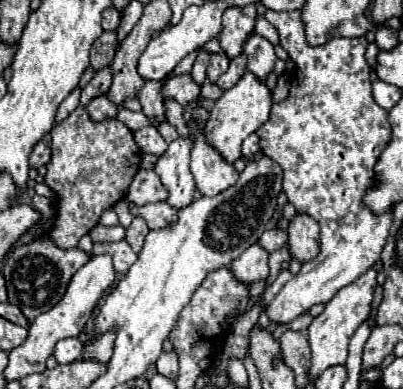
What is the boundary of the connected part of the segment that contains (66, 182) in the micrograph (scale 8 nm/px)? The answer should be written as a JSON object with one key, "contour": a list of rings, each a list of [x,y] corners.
{"contour":[[[78,106],[66,120],[54,124],[50,148],[52,160],[46,166],[46,184],[58,192],[58,204],[56,222],[48,236],[60,248],[74,248],[98,224],[102,212],[126,196],[126,188],[140,168],[140,148],[122,122],[92,122],[84,106]]]}

